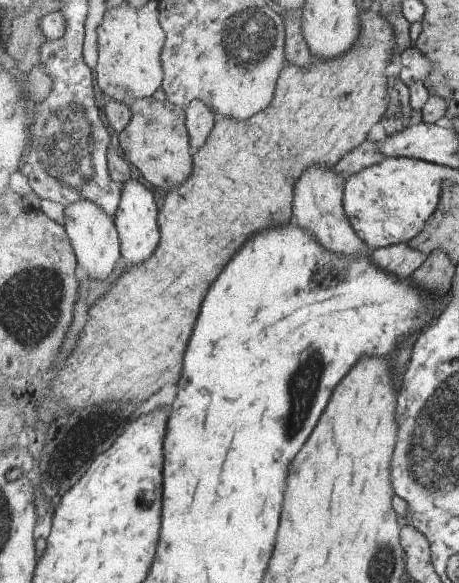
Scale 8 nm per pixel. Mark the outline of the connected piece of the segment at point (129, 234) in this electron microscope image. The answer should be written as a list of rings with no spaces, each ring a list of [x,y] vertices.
[[[132,178],[126,181],[123,186],[123,199],[114,218],[122,241],[122,256],[127,263],[134,265],[147,261],[155,253],[155,249],[161,241],[161,231],[159,231],[159,223],[157,223],[159,209],[157,209],[153,191],[137,179]]]

